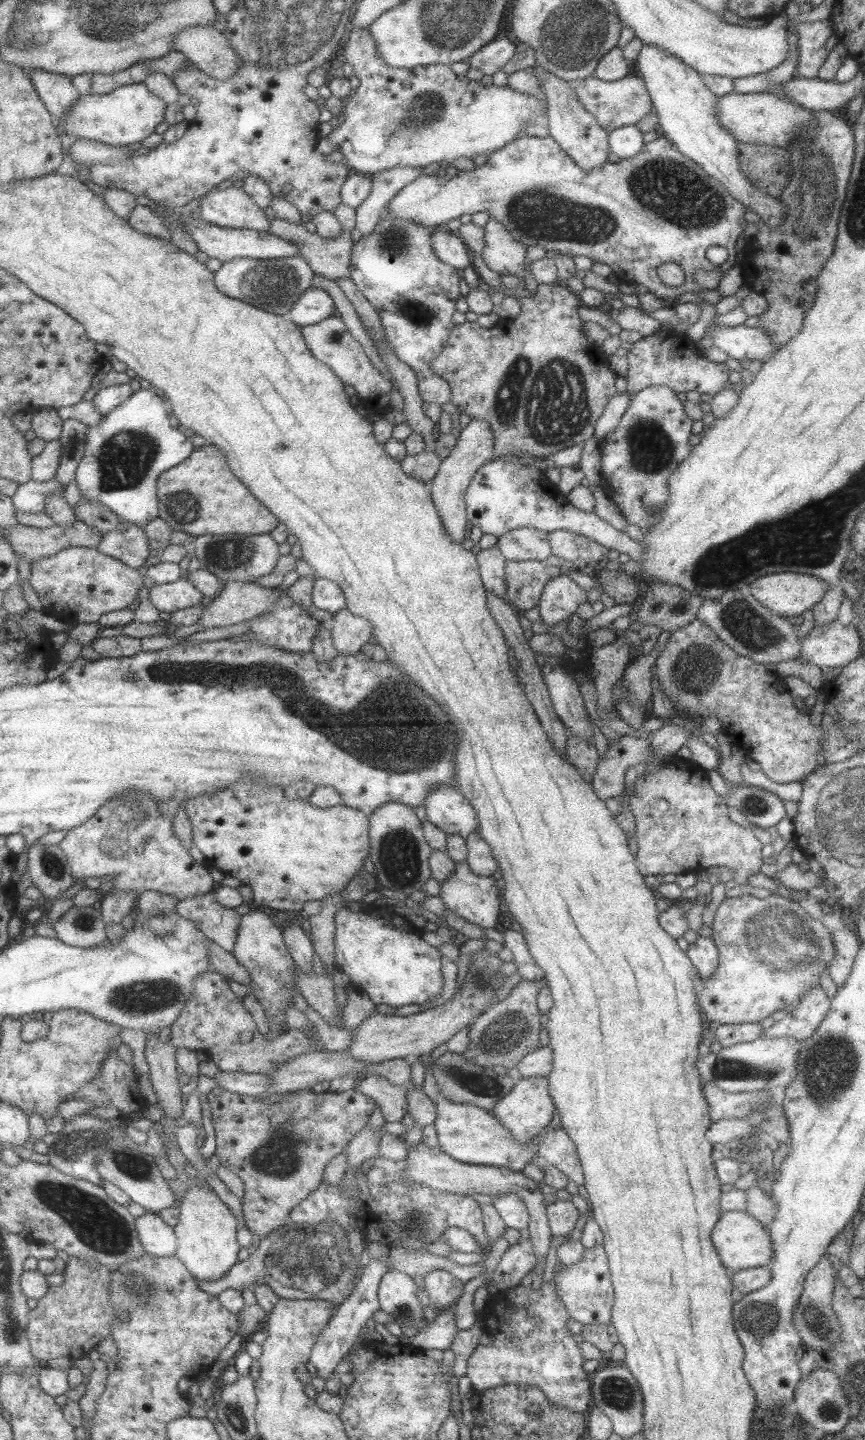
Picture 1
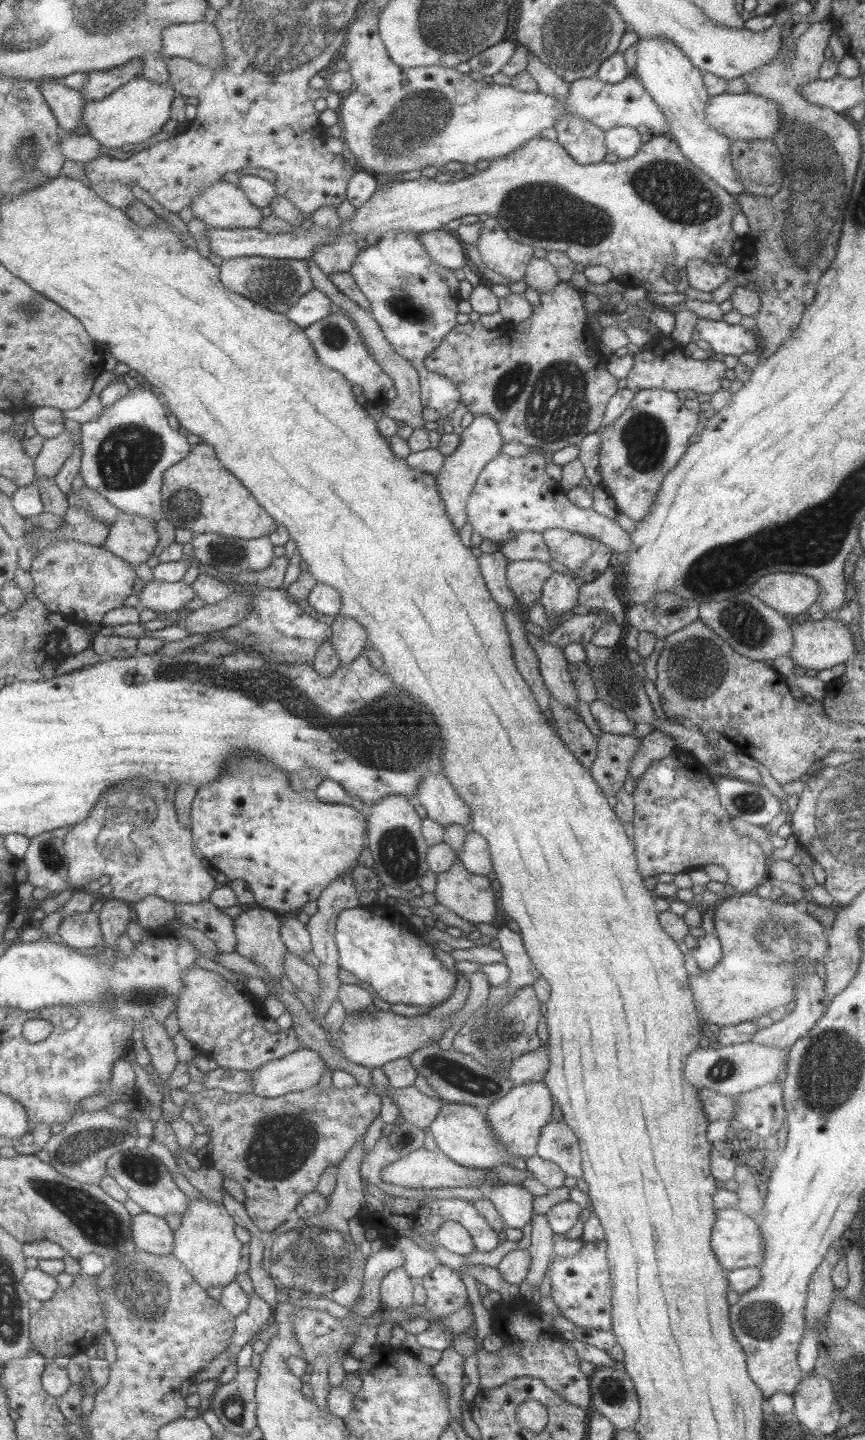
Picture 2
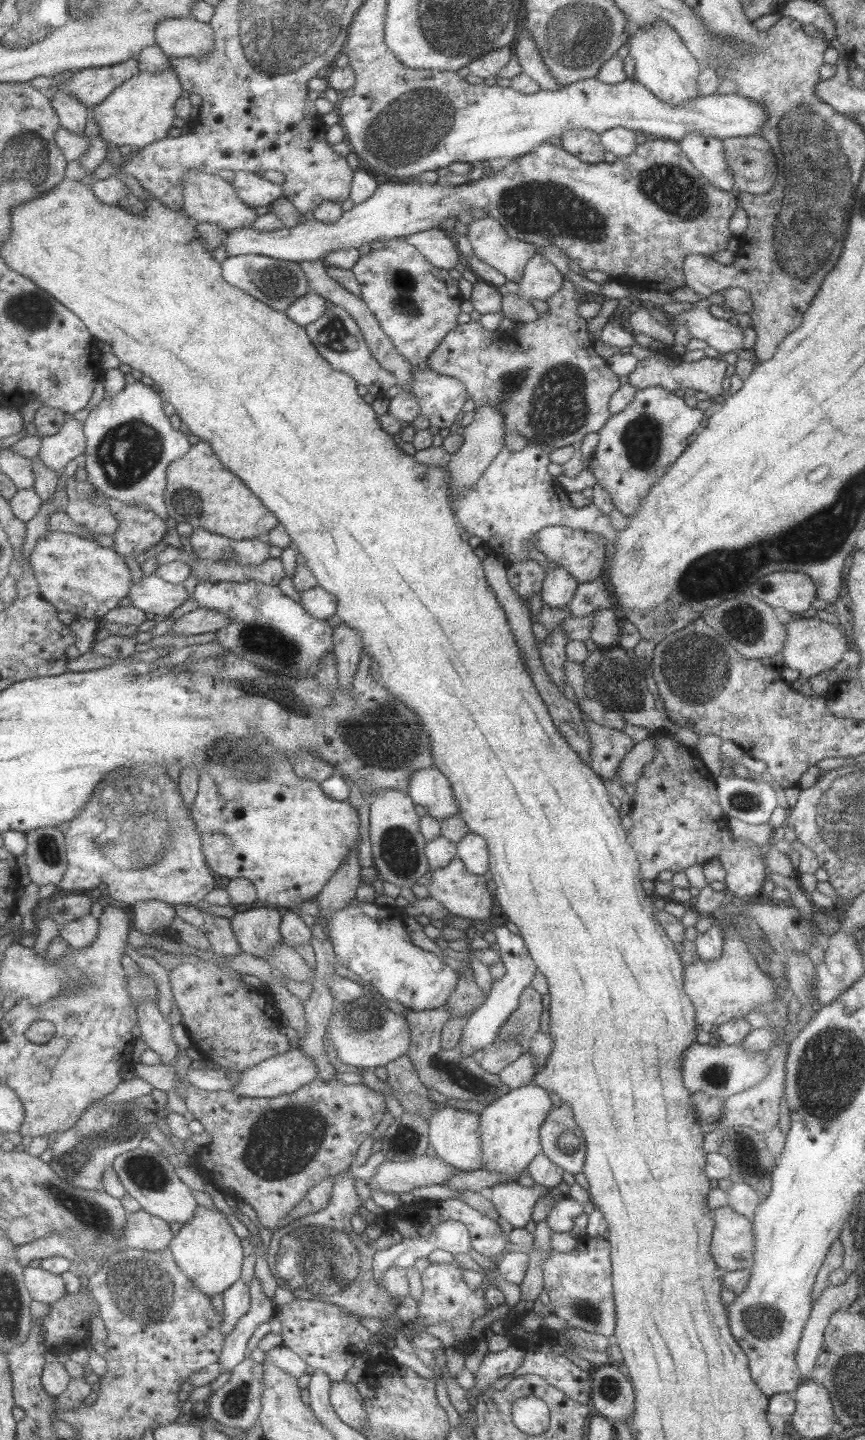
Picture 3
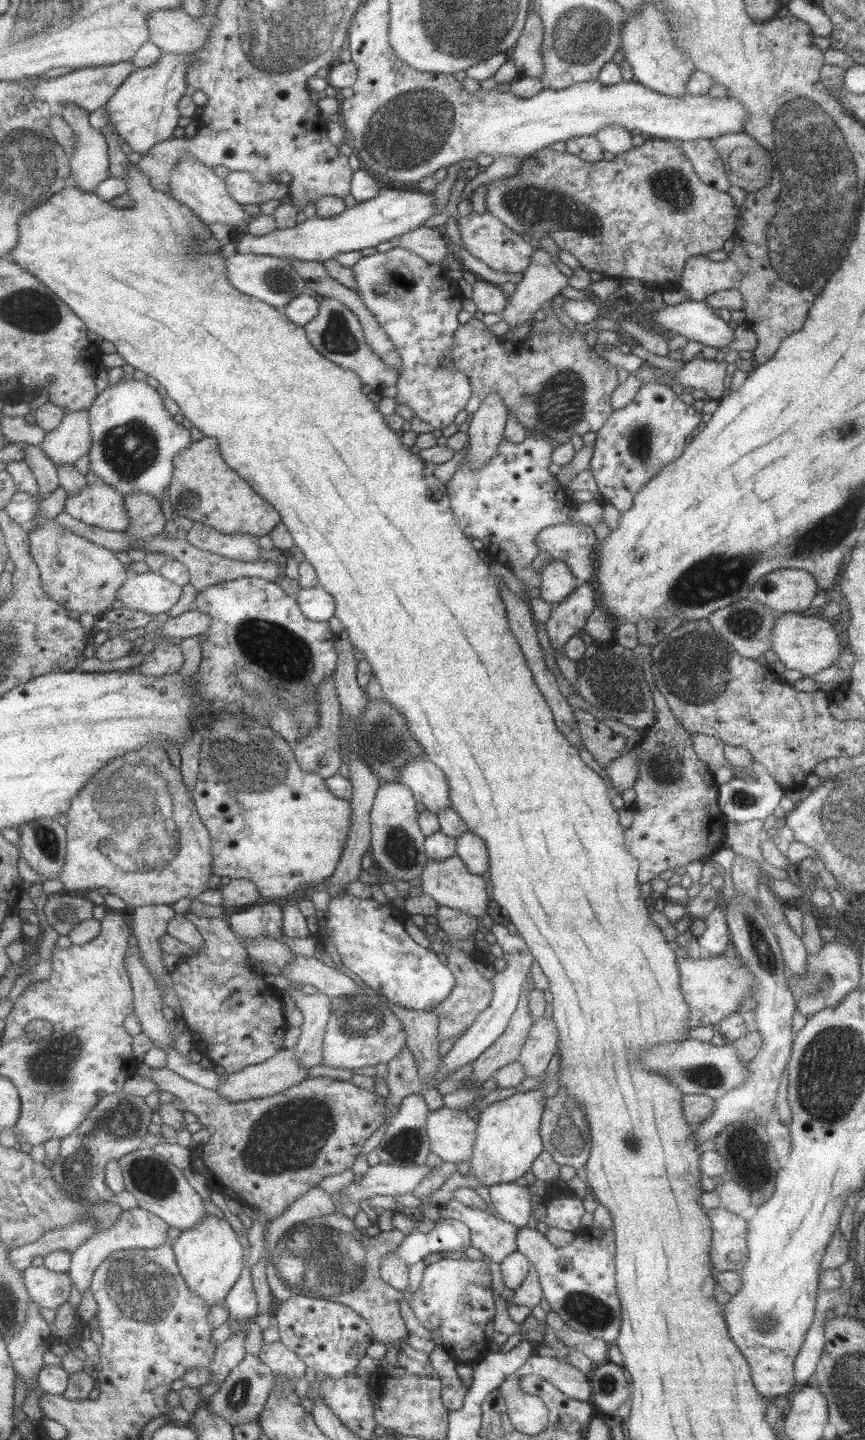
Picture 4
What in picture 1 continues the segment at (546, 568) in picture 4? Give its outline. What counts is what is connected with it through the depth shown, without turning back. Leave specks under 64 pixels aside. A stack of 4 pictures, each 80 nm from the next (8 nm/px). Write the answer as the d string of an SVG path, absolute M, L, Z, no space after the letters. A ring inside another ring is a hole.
M568 575L551 578L543 587L538 605L536 606L541 622L548 627L562 628L575 610L588 602L587 593Z

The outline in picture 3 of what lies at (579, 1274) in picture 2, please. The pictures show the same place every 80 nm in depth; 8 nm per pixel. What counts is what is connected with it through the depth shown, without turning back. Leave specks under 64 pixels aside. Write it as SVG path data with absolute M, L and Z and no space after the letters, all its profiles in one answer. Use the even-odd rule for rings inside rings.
M586 1236L577 1238L575 1249L567 1253L549 1250L547 1259L543 1260L541 1274L543 1286L549 1296L551 1312L566 1322L567 1327L602 1334L604 1337L613 1338L615 1326L615 1305L613 1305L613 1292L611 1283L611 1246L606 1238Z

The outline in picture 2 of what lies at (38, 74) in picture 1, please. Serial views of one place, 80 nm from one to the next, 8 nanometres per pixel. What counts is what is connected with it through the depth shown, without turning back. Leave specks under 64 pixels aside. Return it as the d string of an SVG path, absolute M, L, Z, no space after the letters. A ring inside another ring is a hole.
M45 77L40 85L51 110L54 110L62 131L77 128L84 111L86 99L81 89L74 90L57 80L57 77Z

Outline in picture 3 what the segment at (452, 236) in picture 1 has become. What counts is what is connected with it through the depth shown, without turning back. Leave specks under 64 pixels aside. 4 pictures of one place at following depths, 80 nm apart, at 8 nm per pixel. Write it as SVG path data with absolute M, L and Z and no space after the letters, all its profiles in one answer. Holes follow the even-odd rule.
M442 227L421 230L404 238L419 251L426 262L437 269L448 271L463 261L457 251L455 240Z

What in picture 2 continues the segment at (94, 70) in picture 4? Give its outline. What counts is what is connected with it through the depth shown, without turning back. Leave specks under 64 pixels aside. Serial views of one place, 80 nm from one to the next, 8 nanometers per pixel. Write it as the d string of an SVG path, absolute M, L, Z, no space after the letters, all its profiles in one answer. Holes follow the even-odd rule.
M137 57L119 69L91 71L87 74L88 82L83 86L81 92L89 100L103 100L119 90L124 84L139 76L144 76L145 61L143 57Z

